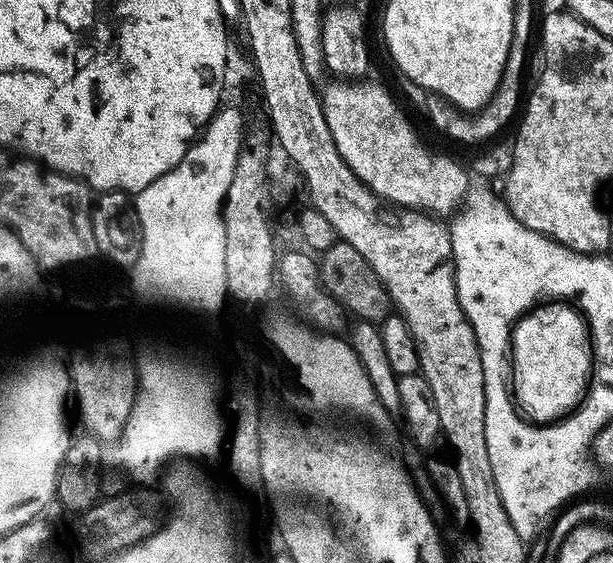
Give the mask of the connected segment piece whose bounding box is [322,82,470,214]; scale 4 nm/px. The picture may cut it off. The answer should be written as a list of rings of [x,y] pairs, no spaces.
[[[332,82],[325,83],[322,88],[322,103],[326,126],[330,126],[330,134],[334,138],[334,146],[338,146],[338,154],[354,170],[357,178],[375,192],[382,200],[410,210],[423,210],[429,214],[452,214],[468,195],[470,181],[464,168],[456,160],[443,156],[440,152],[431,152],[420,141],[418,133],[412,129],[410,121],[404,117],[396,100],[380,84],[364,84],[368,82]]]

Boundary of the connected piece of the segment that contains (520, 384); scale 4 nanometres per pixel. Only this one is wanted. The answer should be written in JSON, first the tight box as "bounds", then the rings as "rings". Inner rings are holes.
{"bounds":[512,302,592,426],"rings":[[[548,302],[520,317],[512,329],[512,386],[523,415],[541,426],[559,422],[580,407],[592,379],[588,321],[571,303]]]}

